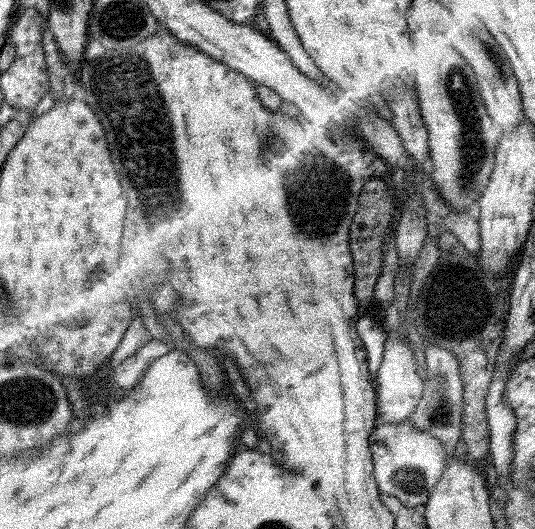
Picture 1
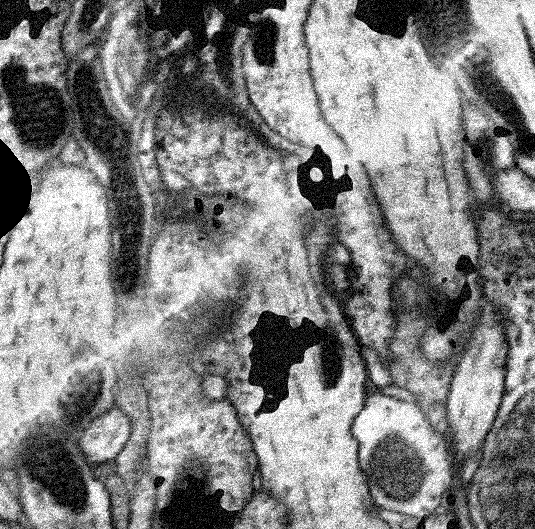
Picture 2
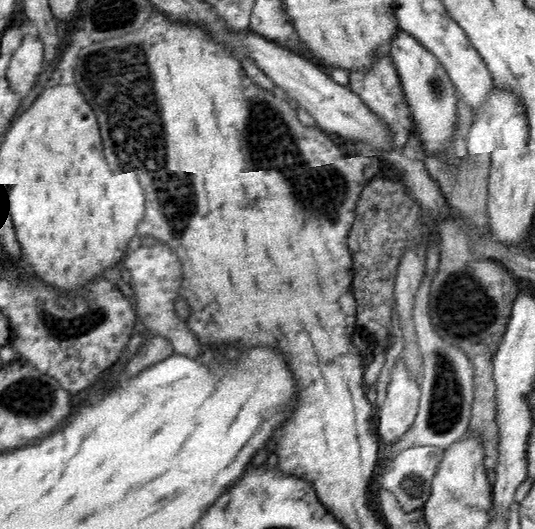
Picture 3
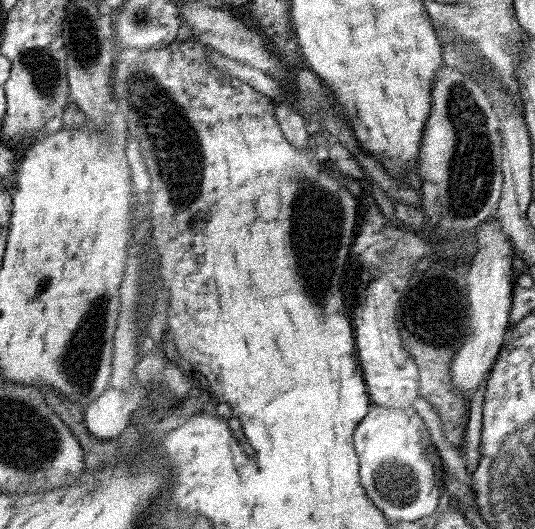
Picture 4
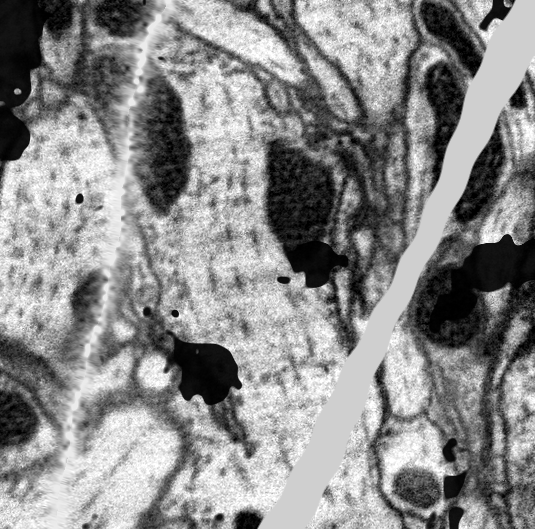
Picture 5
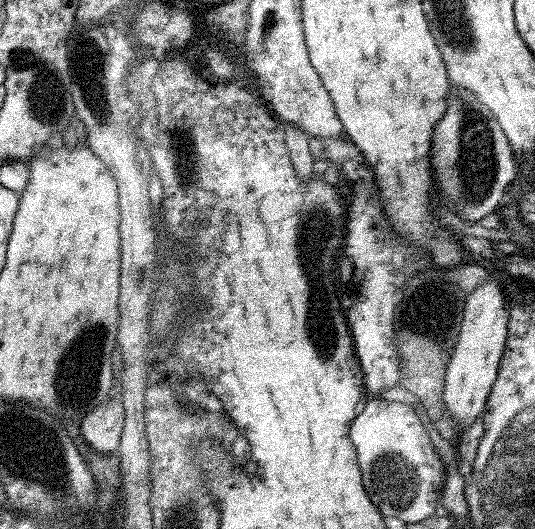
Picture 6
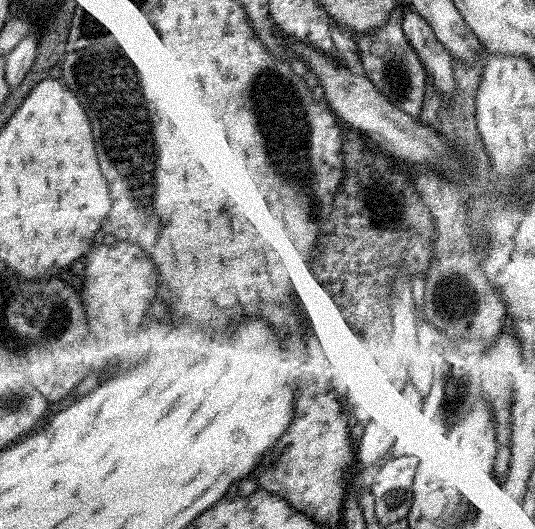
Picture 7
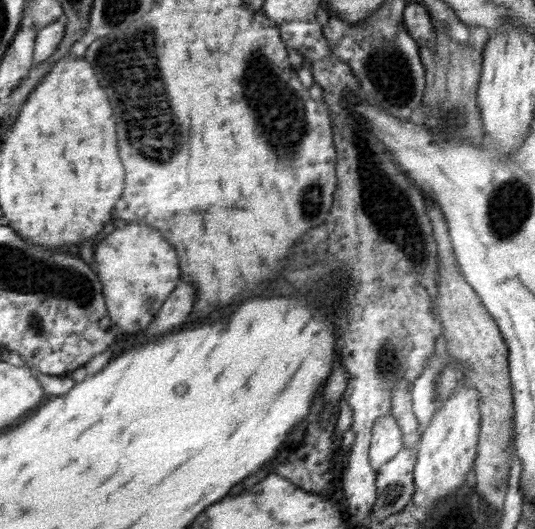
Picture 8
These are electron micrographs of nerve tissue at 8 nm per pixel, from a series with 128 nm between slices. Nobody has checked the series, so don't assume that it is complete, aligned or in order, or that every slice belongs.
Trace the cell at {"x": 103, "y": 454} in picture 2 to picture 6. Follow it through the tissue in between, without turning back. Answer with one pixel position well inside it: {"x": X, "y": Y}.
{"x": 104, "y": 428}

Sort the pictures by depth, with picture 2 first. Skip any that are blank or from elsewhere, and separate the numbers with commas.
2, 6, 4, 5, 1, 3, 7, 8

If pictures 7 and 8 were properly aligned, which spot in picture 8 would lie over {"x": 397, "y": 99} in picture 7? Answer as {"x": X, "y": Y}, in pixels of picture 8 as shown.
{"x": 396, "y": 108}

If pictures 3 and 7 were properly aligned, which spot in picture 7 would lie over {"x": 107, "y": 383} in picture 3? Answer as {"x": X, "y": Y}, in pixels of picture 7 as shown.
{"x": 90, "y": 395}

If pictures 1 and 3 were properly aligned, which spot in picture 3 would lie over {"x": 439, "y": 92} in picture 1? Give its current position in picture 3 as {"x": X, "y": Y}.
{"x": 420, "y": 99}

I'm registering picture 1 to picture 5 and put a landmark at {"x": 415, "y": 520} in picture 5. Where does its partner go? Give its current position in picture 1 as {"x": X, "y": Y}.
{"x": 404, "y": 511}

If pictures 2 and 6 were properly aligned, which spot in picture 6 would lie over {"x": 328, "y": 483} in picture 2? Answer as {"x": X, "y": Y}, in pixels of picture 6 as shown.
{"x": 322, "y": 488}

